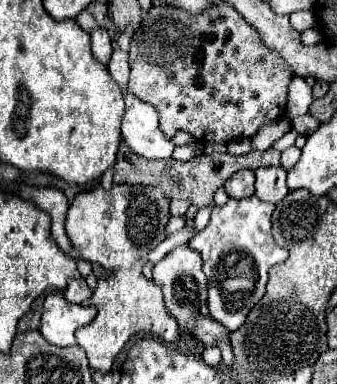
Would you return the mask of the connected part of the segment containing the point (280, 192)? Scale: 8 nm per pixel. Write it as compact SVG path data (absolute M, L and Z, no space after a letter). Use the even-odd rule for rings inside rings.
M258 168L256 170L256 196L264 202L282 202L288 194L284 168Z

